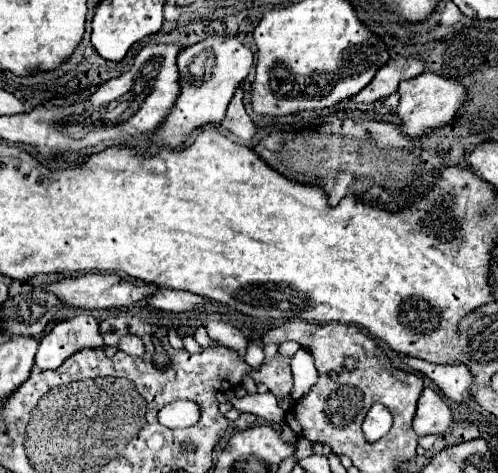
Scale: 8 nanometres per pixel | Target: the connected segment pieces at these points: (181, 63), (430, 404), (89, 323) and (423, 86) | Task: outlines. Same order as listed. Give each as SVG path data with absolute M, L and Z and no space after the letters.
M210 36L178 54L178 74L180 74L180 96L176 98L170 114L160 124L160 130L152 136L152 146L156 148L180 148L188 140L194 128L204 124L220 124L230 98L238 84L248 76L254 56L238 38L230 36Z
M424 388L424 392L418 398L418 408L414 416L414 432L418 436L426 434L444 434L452 424L452 412L442 402L442 398L430 390Z
M80 314L72 320L58 322L48 334L42 336L36 366L44 370L56 370L66 358L86 348L100 348L102 336L98 330L98 322L90 314Z
M422 72L412 80L400 82L398 94L400 94L400 102L394 108L394 114L400 118L402 128L410 138L422 138L428 130L436 130L452 122L456 110L466 100L466 88L462 84L458 84L456 80L436 76L432 72Z

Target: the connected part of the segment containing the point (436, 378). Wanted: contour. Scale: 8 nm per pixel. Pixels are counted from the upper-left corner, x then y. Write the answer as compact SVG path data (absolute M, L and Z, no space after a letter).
M402 356L402 360L412 370L428 376L442 390L446 398L460 402L470 396L468 386L472 384L472 374L468 374L468 368L460 364L430 364L426 360L412 358L412 356Z

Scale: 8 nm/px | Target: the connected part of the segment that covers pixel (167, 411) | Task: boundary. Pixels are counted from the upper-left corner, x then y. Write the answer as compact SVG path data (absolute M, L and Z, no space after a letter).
M174 400L158 412L160 424L168 428L188 428L200 418L200 406L192 400Z

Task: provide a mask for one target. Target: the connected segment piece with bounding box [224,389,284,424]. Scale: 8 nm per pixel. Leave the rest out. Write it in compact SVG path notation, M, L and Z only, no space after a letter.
M230 389L224 393L230 403L240 412L250 412L254 416L260 416L268 422L282 424L284 422L284 410L278 408L276 396L268 390L264 394L248 394L244 397L237 397L234 390Z

